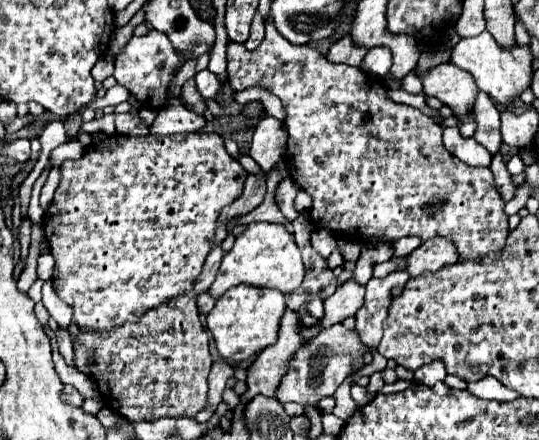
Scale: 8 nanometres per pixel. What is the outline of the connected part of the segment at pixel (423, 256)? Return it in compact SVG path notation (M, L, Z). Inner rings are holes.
M437 238L437 240L429 240L423 242L419 248L415 248L409 256L407 256L407 274L411 278L417 278L421 274L427 272L439 272L447 262L457 262L457 250L451 242L447 242L445 238Z

